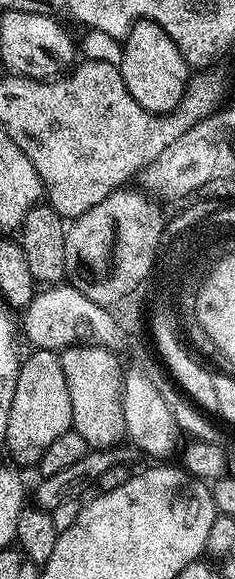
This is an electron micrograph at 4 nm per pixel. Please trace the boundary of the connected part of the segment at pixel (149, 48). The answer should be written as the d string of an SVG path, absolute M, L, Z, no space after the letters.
M137 21L127 36L124 37L122 45L125 46L121 49L119 72L123 75L123 83L127 87L127 91L131 91L131 99L135 99L135 103L139 103L139 107L143 107L152 113L164 115L173 112L191 84L191 78L189 78L191 67L183 59L179 47L175 47L171 35L167 35L167 31L163 31L163 27L159 27L159 23Z

